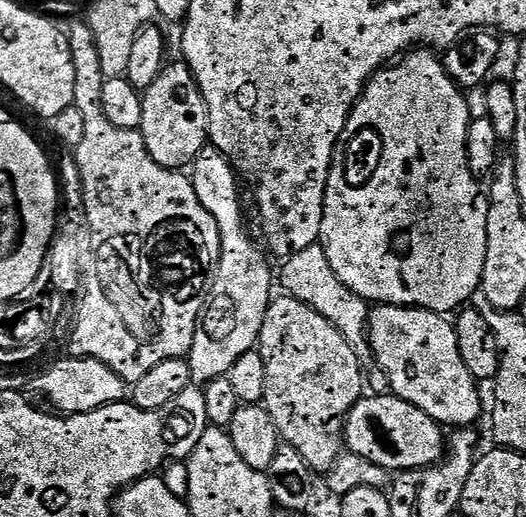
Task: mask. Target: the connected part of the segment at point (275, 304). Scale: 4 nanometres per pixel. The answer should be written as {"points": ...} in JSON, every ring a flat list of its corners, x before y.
{"points":[[275,297,270,300,267,311,264,313,264,324,261,325,257,349,265,361,265,393,263,394,261,403,273,417,273,421,279,430,280,440,284,444,295,448,313,472,326,473,330,471,334,463,337,462,340,455,345,451,345,424,347,422,347,415,365,395,365,390,363,391,363,367,359,364,359,355,355,352,356,348,330,321,325,317,321,317,321,313,317,313,314,307,310,307,303,300,294,297,288,297,288,299,277,299]]}

